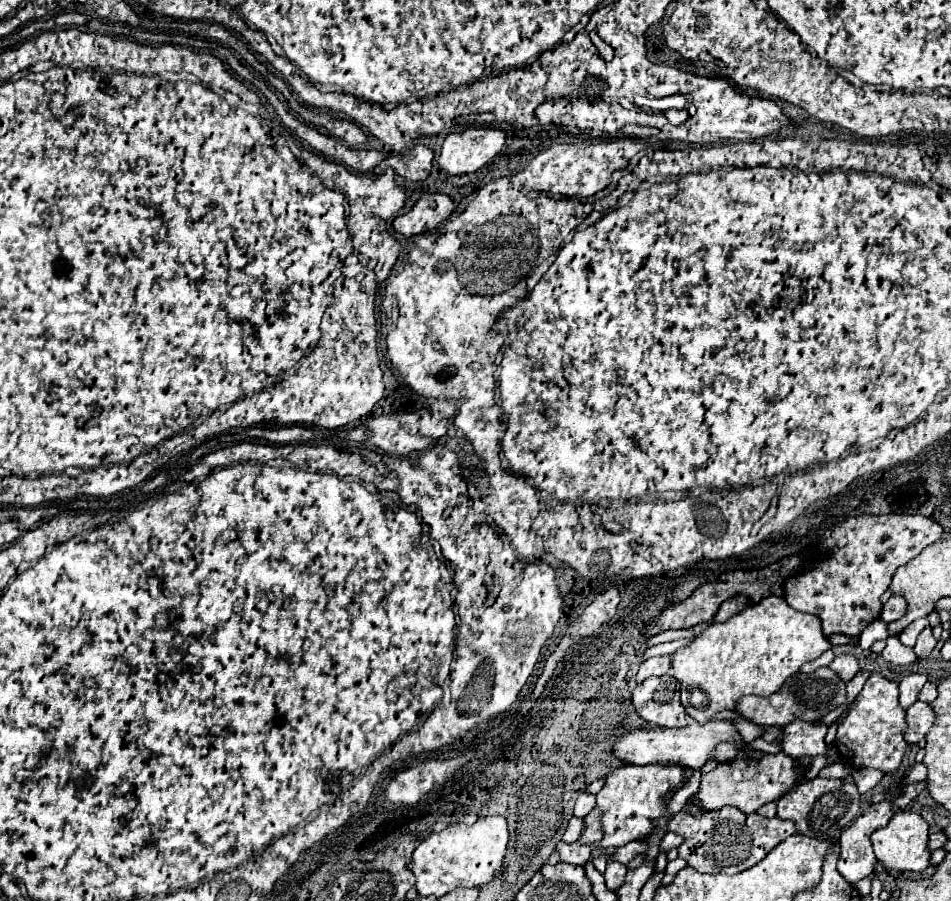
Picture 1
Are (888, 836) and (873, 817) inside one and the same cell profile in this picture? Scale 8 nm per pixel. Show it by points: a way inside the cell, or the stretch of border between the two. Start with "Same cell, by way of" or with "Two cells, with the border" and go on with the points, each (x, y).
Two cells, with the border (878, 862), (872, 848), (871, 835), (877, 829), (886, 827), (894, 814)

